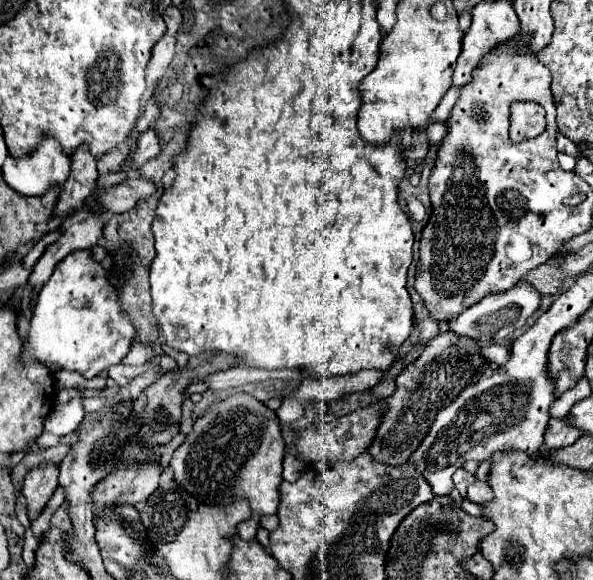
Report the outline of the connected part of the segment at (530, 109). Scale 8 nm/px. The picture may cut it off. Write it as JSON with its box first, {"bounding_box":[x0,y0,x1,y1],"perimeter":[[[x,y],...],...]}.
{"bounding_box":[510,102,545,142],"perimeter":[[[515,102],[512,104],[510,136],[514,142],[528,140],[545,130],[545,110],[535,102]]]}

